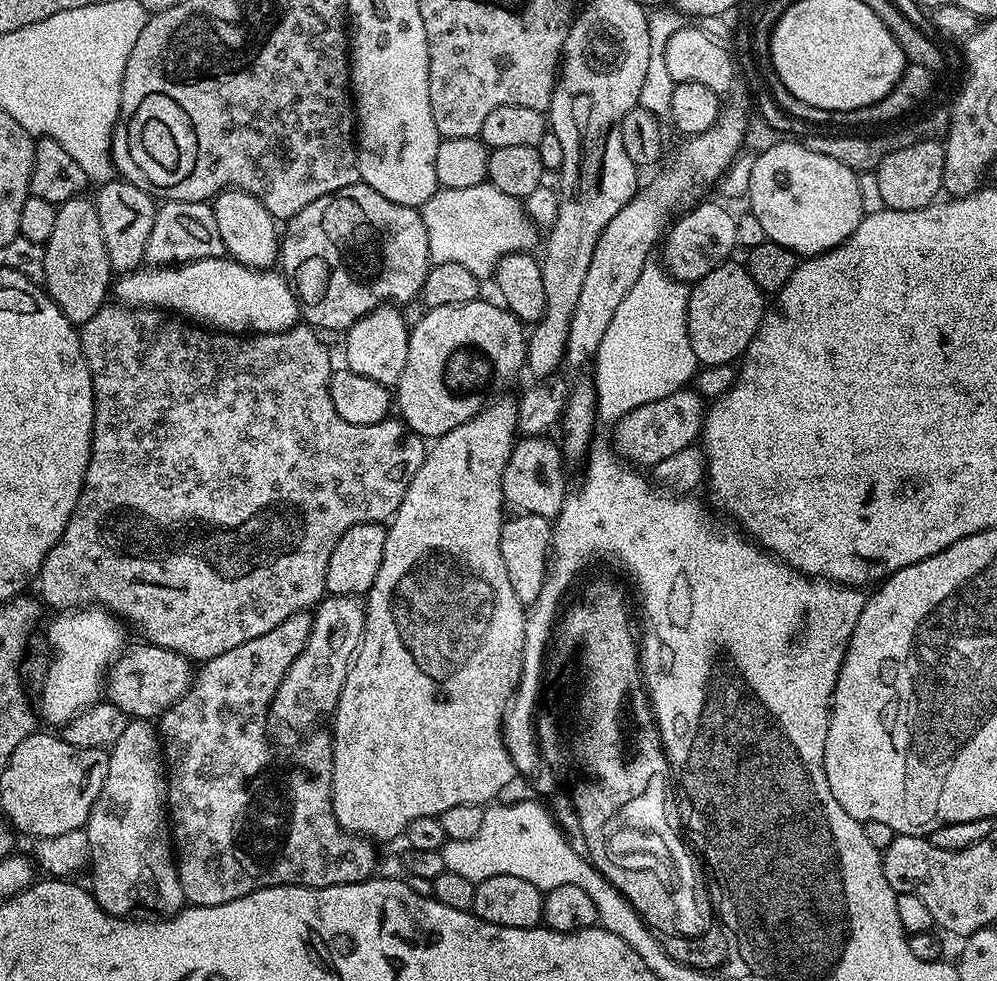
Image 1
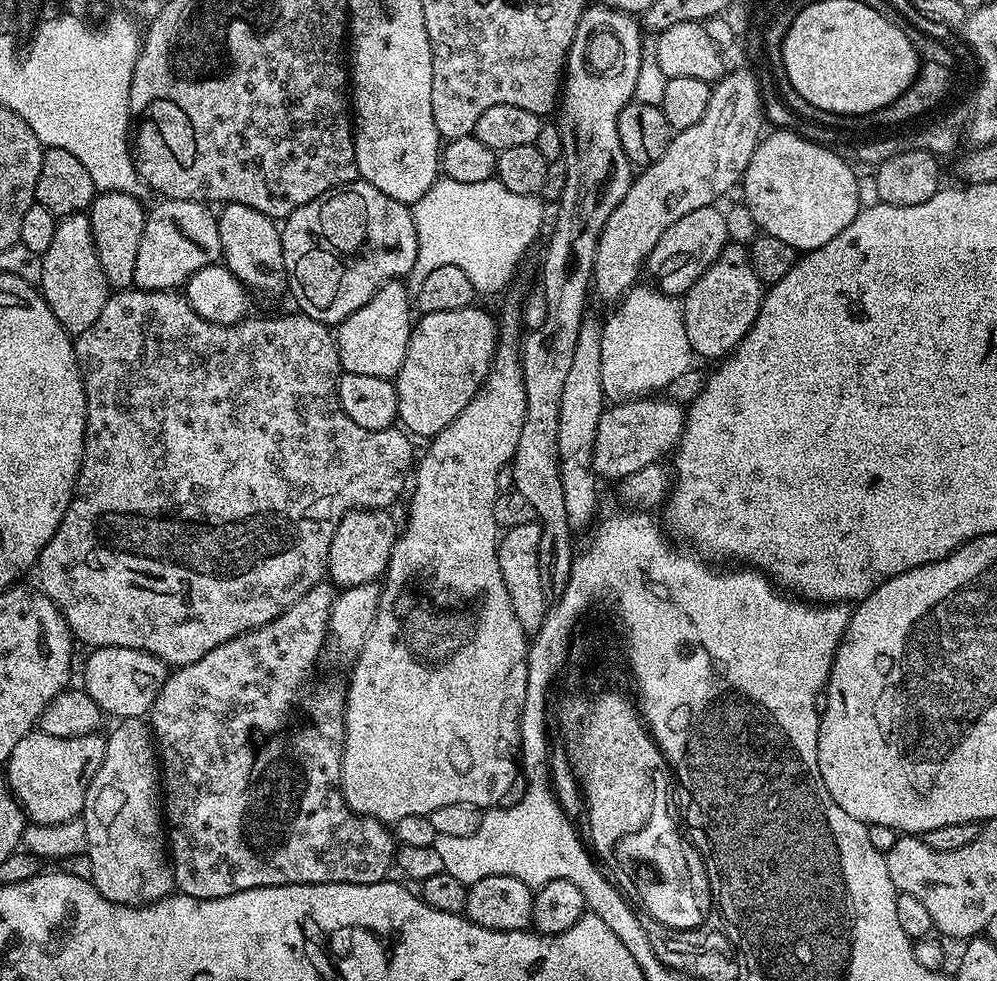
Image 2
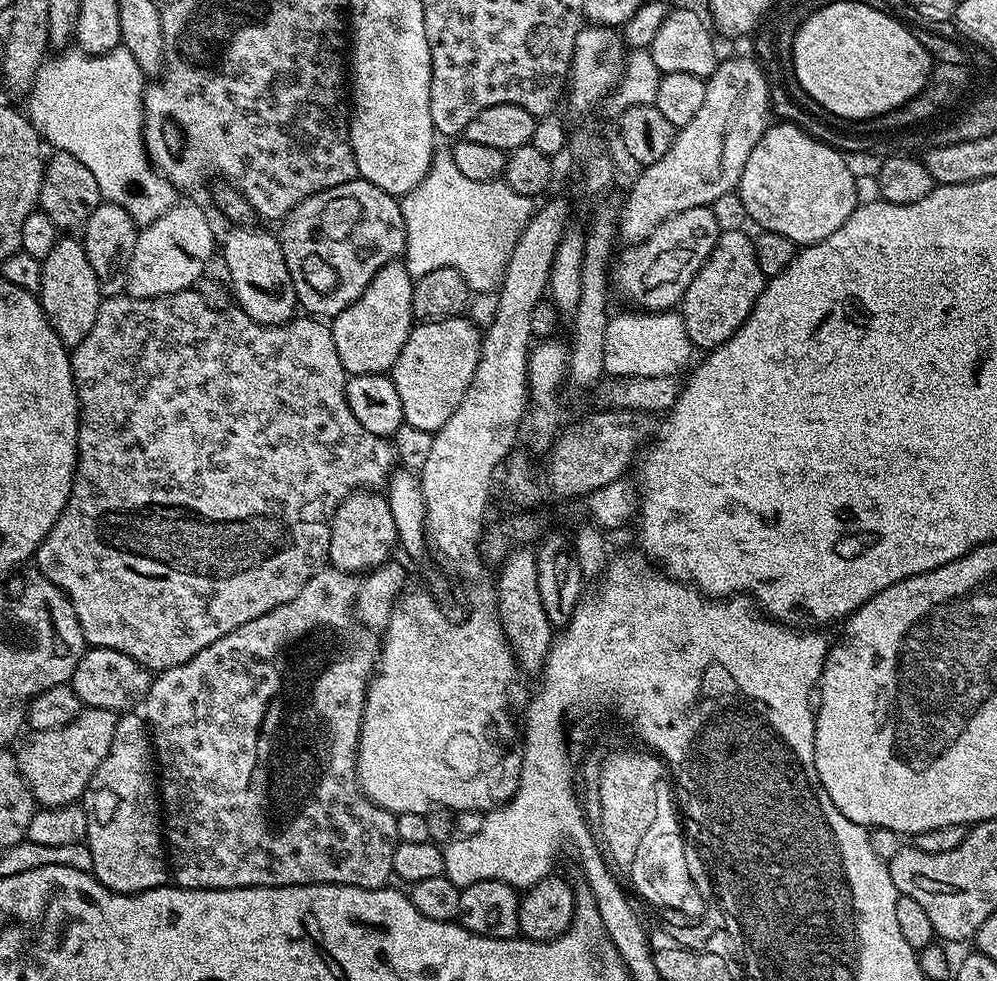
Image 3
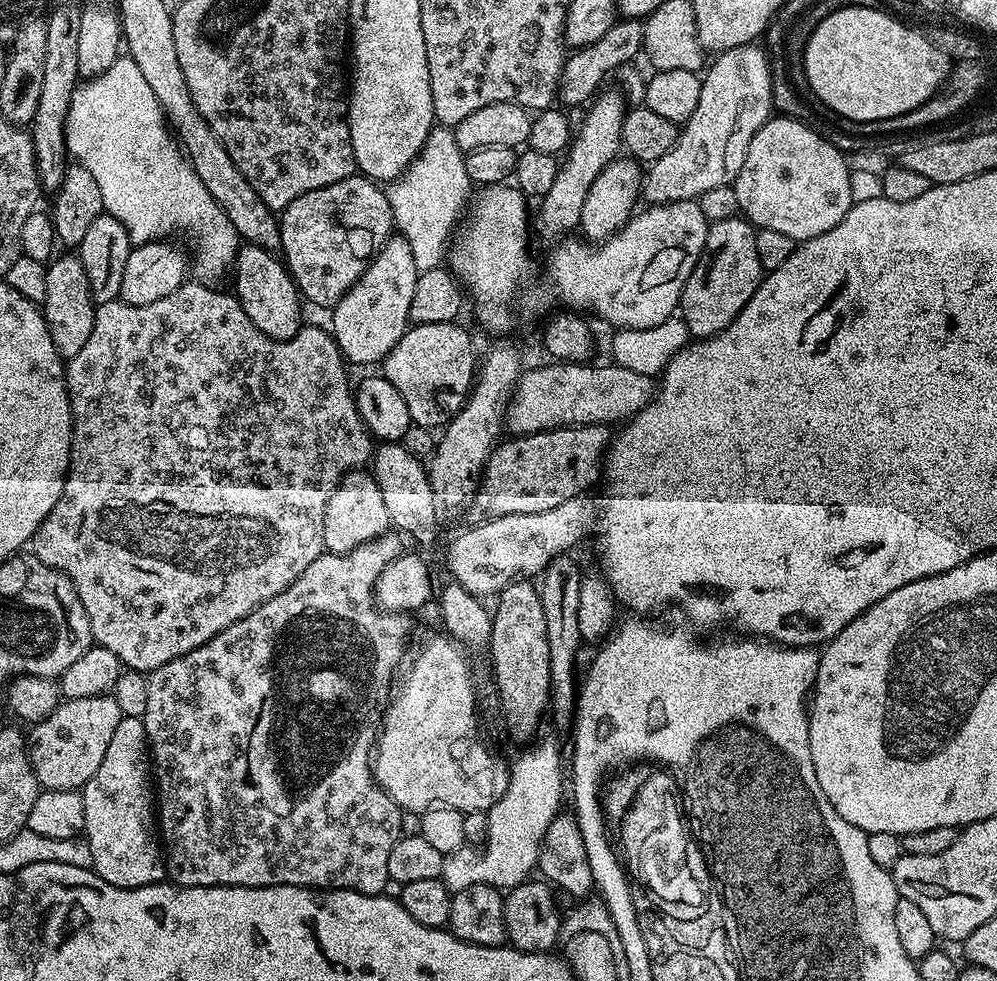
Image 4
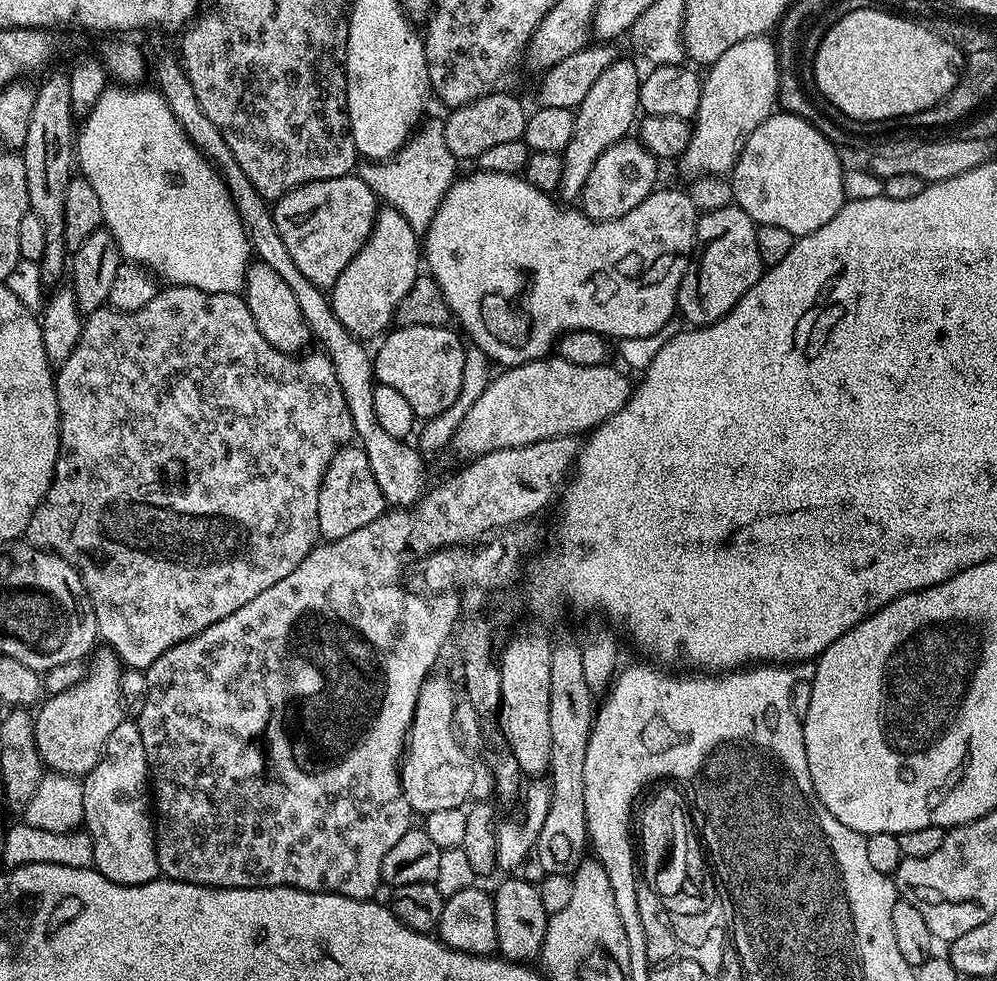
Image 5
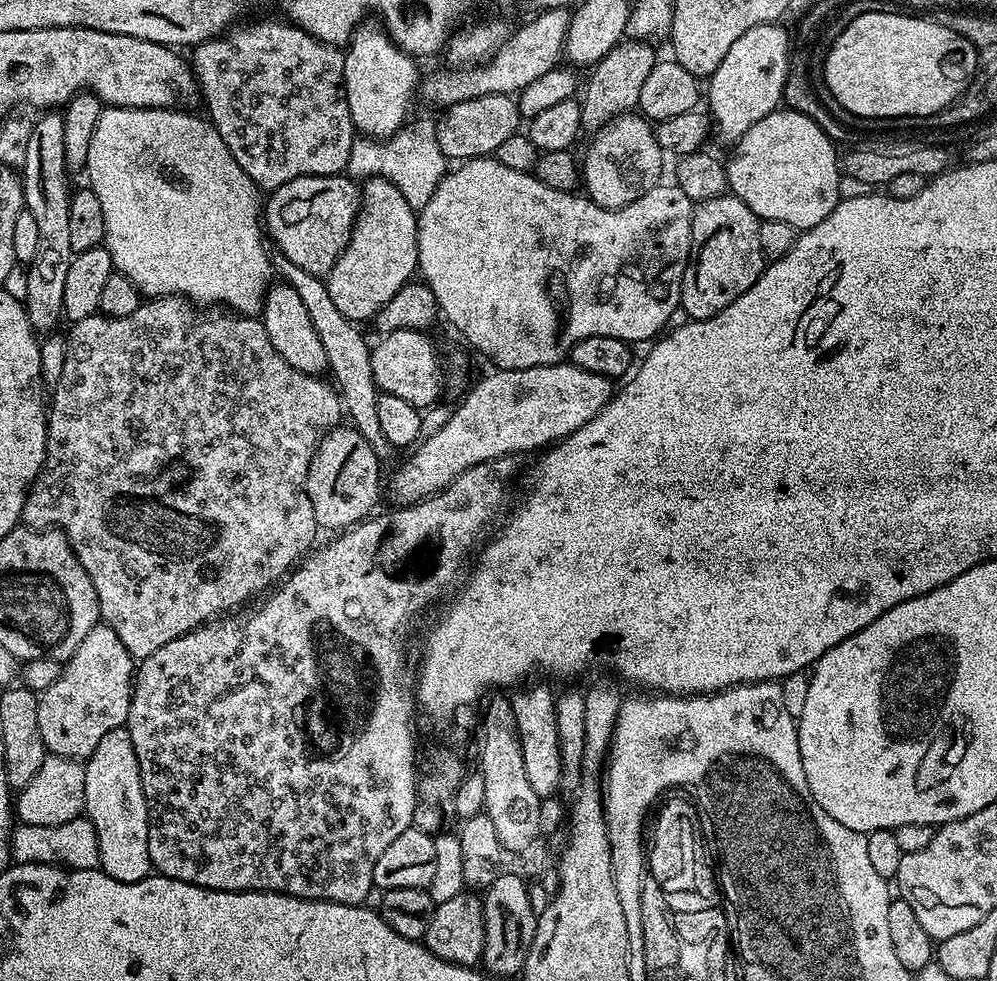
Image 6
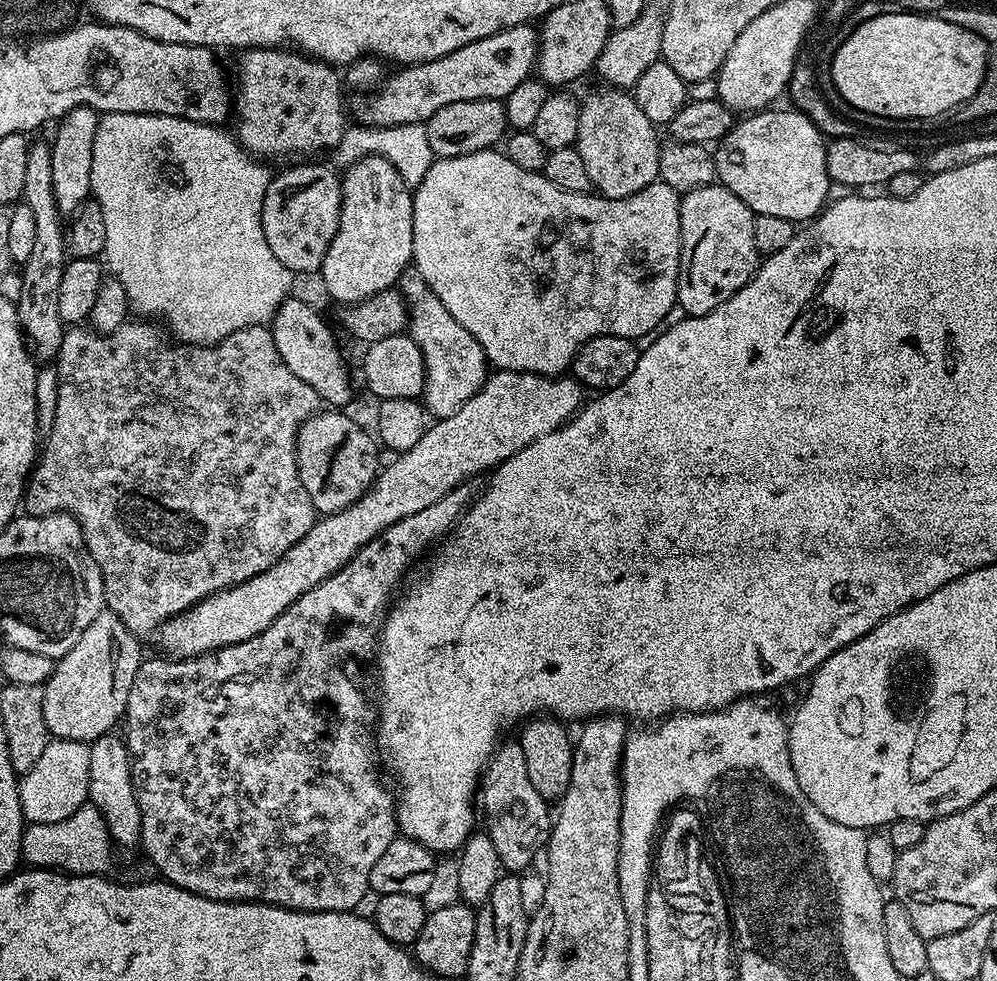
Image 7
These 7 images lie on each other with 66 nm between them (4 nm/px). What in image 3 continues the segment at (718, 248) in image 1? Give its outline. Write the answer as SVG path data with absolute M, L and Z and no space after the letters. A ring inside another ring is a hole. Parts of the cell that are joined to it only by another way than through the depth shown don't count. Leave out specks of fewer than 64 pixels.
M711 207L682 210L682 214L661 220L660 225L647 237L625 247L620 261L618 256L614 264L615 287L617 284L636 303L633 305L637 309L650 312L675 309L684 299L690 282L694 282L710 258L721 231Z

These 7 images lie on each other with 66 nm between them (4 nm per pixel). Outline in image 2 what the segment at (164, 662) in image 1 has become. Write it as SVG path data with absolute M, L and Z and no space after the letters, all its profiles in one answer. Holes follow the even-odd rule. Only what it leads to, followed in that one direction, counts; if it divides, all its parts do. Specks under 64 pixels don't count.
M106 646L92 648L88 661L84 664L83 691L94 698L101 713L108 712L115 718L130 716L147 717L151 713L154 702L168 681L169 665L162 663L156 656L142 650L134 650L126 646Z

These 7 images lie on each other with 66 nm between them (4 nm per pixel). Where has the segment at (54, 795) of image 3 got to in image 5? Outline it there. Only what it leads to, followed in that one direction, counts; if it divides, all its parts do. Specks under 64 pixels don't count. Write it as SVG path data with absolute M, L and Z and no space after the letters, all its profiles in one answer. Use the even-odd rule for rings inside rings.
M108 646L97 647L91 653L82 682L62 690L62 694L49 695L39 705L40 713L37 711L34 716L34 738L45 769L83 778L98 766L106 738L126 718L120 701L120 671L122 665L116 653Z

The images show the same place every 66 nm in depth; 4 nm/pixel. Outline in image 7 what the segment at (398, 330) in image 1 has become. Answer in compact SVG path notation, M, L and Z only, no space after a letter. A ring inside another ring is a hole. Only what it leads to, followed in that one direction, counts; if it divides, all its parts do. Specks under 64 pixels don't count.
M367 156L350 166L340 182L340 221L338 230L326 250L326 258L318 273L324 279L324 288L337 300L337 305L361 304L380 292L389 291L392 284L409 271L414 246L414 214L410 186L386 158Z

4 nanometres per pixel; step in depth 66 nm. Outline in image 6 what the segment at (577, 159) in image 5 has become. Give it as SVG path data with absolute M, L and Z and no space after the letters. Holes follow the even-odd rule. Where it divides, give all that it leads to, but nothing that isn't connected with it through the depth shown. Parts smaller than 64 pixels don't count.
M625 38L615 44L597 64L591 65L589 72L592 73L588 76L588 85L585 88L583 85L580 100L582 125L585 129L599 130L617 116L631 113L639 105L642 86L658 59L658 53L652 48L655 47L647 40Z

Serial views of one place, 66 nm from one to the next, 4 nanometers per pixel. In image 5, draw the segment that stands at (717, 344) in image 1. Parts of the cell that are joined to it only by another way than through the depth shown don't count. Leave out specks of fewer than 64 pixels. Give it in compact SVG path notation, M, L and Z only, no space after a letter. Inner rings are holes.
M735 203L722 210L710 210L696 221L696 251L688 265L684 283L678 290L676 307L692 326L707 326L718 322L758 282L762 265L758 254L755 220L750 219Z

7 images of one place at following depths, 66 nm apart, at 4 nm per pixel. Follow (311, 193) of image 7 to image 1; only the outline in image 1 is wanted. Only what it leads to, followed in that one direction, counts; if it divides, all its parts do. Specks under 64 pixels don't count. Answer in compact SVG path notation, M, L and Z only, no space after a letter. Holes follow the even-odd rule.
M366 183L351 184L342 190L318 198L318 202L310 202L310 206L306 206L298 215L287 221L285 228L288 229L283 229L282 232L278 264L282 269L284 279L292 287L292 293L295 294L296 300L300 304L301 317L317 330L325 330L324 328L329 328L332 332L338 331L339 328L340 331L346 330L358 318L365 316L367 312L372 312L389 302L404 306L407 300L412 300L415 296L417 299L424 291L426 274L430 267L430 242L426 242L426 226L422 222L419 211L410 206L398 206L398 202L390 202L390 198L382 198L382 194L378 194L378 190L374 190Z

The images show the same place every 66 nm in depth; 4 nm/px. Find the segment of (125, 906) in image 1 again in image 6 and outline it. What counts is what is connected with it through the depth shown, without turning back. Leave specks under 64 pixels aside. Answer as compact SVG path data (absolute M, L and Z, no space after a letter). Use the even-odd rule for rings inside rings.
M127 727L115 728L110 730L110 734L102 734L102 742L98 742L98 746L86 758L84 773L83 815L96 831L100 851L99 871L127 884L145 880L153 871L148 849L149 811L146 794L142 790L138 754L135 753L134 742L130 740Z

